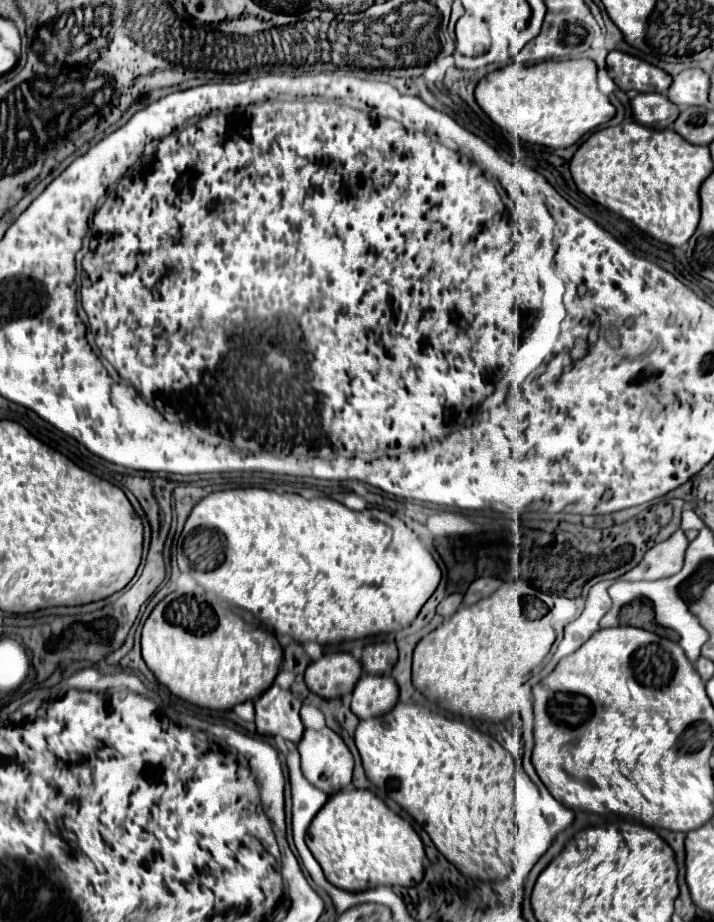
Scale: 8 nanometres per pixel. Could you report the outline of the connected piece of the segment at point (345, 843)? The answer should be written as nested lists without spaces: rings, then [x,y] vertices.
[[[341,790],[313,818],[307,846],[333,886],[363,892],[375,886],[415,886],[423,876],[423,842],[417,832],[369,790]]]

